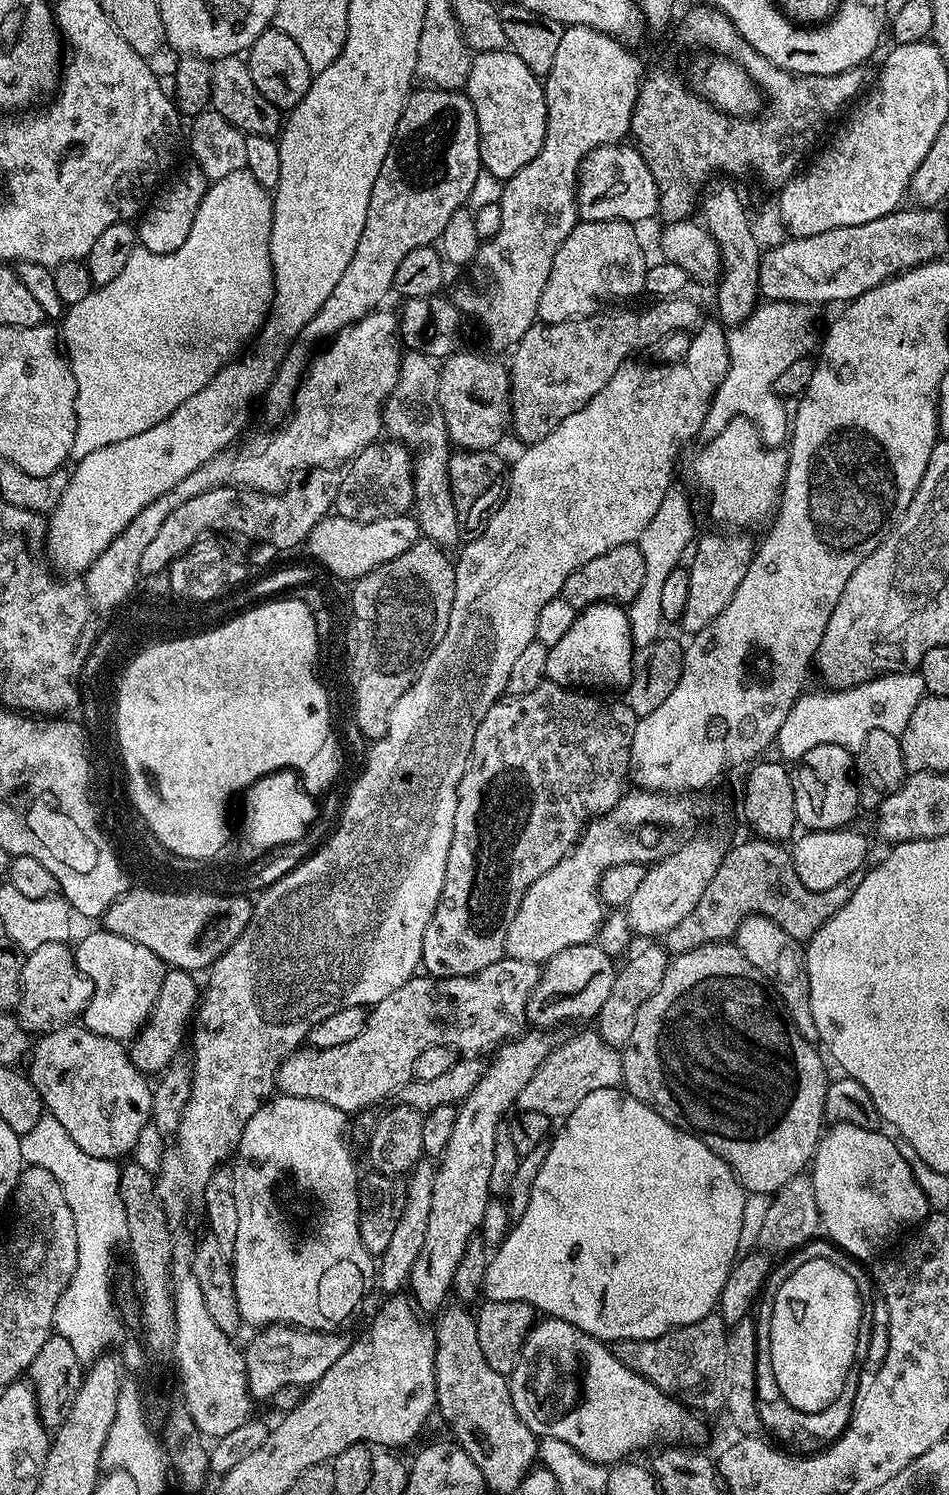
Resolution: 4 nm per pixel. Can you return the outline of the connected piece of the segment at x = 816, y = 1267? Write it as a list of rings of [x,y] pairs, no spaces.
[[[816,1256],[813,1260],[800,1260],[796,1268],[790,1274],[790,1278],[786,1278],[786,1282],[782,1282],[782,1287],[778,1290],[776,1296],[771,1297],[772,1313],[770,1314],[770,1359],[773,1362],[774,1377],[778,1380],[778,1387],[784,1396],[786,1402],[790,1402],[790,1406],[794,1406],[803,1412],[821,1412],[826,1406],[830,1406],[838,1398],[838,1394],[842,1394],[842,1386],[846,1382],[846,1374],[850,1374],[850,1370],[857,1363],[854,1358],[854,1346],[858,1346],[858,1338],[862,1334],[860,1323],[864,1320],[864,1304],[860,1301],[860,1288],[856,1285],[856,1280],[843,1268],[840,1264],[835,1264],[832,1260],[827,1260],[824,1256]]]

